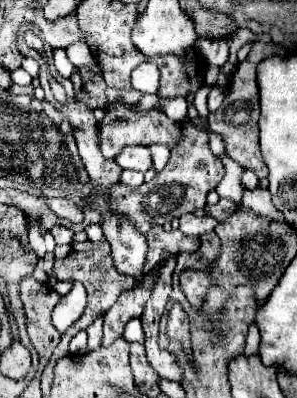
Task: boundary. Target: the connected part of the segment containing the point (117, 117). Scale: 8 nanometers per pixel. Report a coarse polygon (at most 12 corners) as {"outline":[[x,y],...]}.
{"outline":[[108,104],[100,148],[114,160],[126,146],[166,144],[180,126],[158,110]]}

